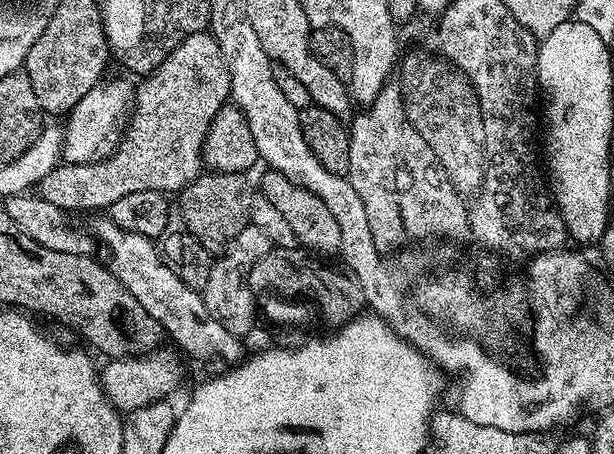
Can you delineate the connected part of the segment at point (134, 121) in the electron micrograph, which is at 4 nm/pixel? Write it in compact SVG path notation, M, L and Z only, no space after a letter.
M210 32L190 34L188 38L181 40L181 44L177 44L177 48L173 48L171 55L169 55L166 60L152 72L152 74L146 75L140 82L143 83L141 83L140 86L136 85L133 90L133 105L118 150L107 158L104 158L102 162L86 162L85 164L67 162L66 164L58 165L55 170L49 172L49 174L39 182L37 187L38 197L49 200L49 204L53 204L64 212L72 212L71 210L99 210L95 212L103 212L113 204L117 204L117 200L121 200L121 196L129 196L129 192L158 190L171 196L180 190L184 190L194 178L199 177L201 171L204 169L203 145L205 144L205 136L209 132L209 124L213 124L213 116L217 116L219 109L224 106L231 96L231 77L229 76L229 68L225 64L225 56L221 56L221 48L217 44L217 40Z

